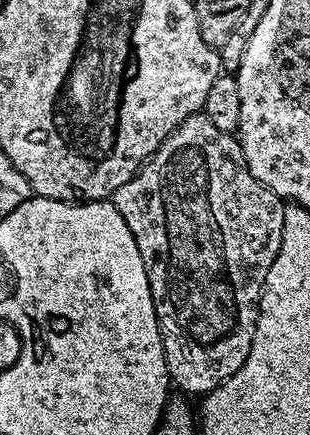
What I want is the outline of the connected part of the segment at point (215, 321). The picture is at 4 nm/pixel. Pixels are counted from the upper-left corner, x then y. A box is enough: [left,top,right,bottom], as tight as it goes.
[112,114,286,394]

